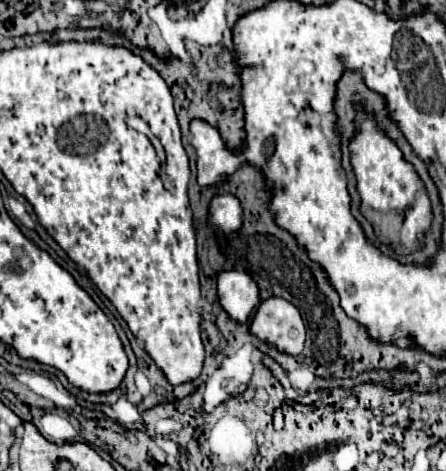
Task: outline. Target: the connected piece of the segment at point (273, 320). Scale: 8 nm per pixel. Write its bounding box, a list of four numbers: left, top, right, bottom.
[249,297,305,355]

